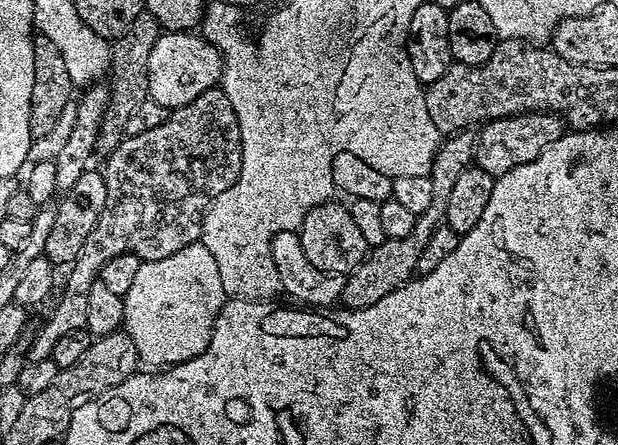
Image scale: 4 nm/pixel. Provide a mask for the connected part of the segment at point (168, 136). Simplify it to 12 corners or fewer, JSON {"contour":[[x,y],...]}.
{"contour":[[205,90],[106,157],[105,206],[51,317],[46,360],[87,327],[101,266],[196,243],[241,174],[241,130]]}

